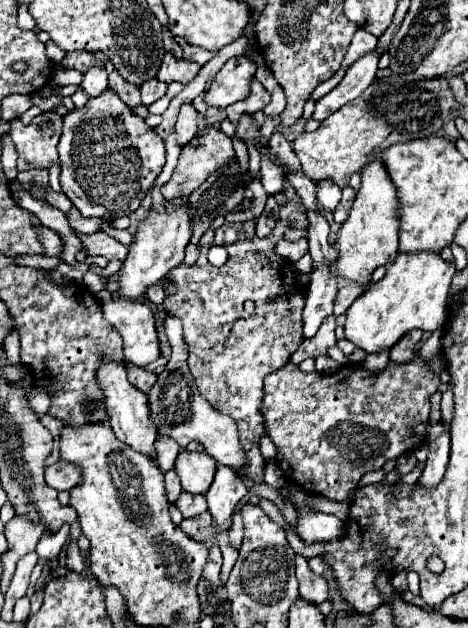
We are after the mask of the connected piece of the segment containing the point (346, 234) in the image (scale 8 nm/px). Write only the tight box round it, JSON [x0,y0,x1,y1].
[334,157,400,285]

